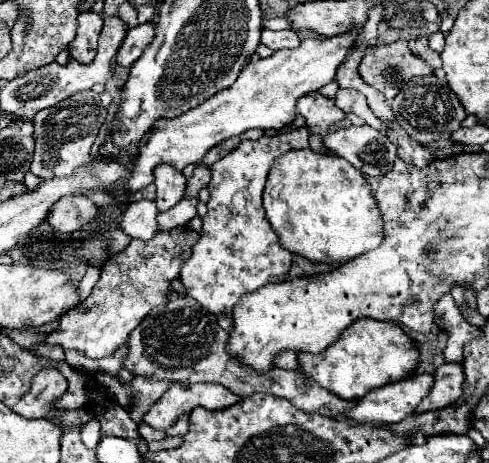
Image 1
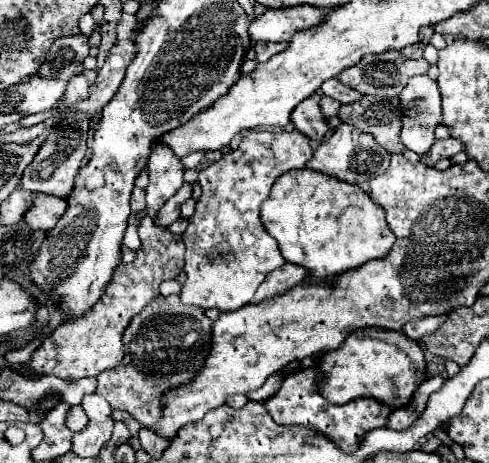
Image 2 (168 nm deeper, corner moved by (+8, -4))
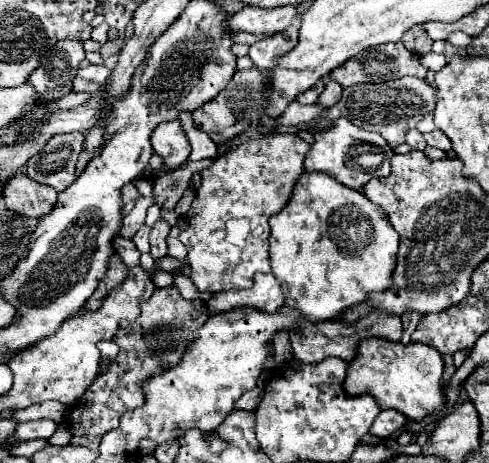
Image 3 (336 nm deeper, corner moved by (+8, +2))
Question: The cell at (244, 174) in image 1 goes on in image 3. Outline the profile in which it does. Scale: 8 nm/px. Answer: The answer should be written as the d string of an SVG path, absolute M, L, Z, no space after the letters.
M294 133L266 135L240 143L200 173L202 185L192 207L178 217L180 241L188 247L192 267L190 279L198 291L248 289L256 271L270 271L268 217L288 203L292 187L304 171L308 149L310 145Z

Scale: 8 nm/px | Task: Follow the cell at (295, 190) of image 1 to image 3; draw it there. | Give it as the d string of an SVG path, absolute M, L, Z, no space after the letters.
M304 171L284 209L270 219L270 263L282 285L284 303L314 323L336 319L344 309L364 301L370 291L388 289L396 253L398 233L384 209L326 173Z

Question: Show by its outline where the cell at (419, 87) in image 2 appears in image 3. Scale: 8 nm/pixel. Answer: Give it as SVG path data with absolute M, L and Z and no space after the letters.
M410 129L406 133L406 143L412 147L412 149L418 149L418 151L424 151L426 149L426 141L422 137L422 133L418 129Z

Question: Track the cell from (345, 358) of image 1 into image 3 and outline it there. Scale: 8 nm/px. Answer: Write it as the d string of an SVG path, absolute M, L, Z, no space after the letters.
M368 337L362 339L358 343L358 353L356 357L348 363L348 371L346 371L346 379L344 379L344 391L352 397L358 397L362 393L372 395L376 399L376 403L380 405L380 409L398 409L402 411L408 419L424 419L428 413L444 413L444 395L440 393L440 385L442 381L442 373L444 373L444 361L440 357L440 353L436 353L432 347L428 345L420 345L420 343L394 343L382 337Z

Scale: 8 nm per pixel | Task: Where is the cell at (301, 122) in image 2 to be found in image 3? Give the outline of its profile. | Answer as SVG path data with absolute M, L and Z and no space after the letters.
M318 81L312 89L300 93L300 97L296 97L296 101L298 101L300 105L312 105L312 103L318 101L318 95L322 93L322 89L324 89L324 81Z

